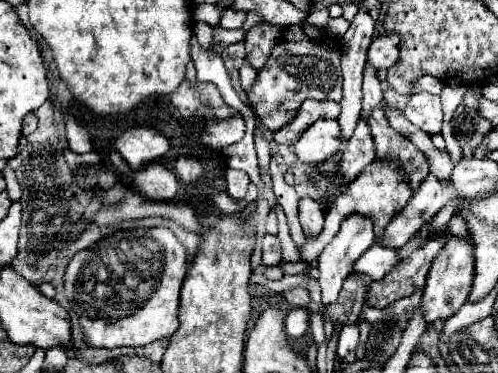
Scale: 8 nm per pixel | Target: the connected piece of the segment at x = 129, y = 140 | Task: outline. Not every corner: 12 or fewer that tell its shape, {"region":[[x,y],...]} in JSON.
{"region":[[134,127],[116,147],[132,169],[162,157],[170,143],[158,131]]}

